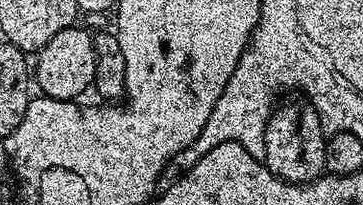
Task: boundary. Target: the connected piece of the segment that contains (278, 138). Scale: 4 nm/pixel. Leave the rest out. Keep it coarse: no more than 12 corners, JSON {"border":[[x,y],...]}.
{"border":[[311,102],[277,105],[264,133],[283,182],[325,173],[326,135]]}

